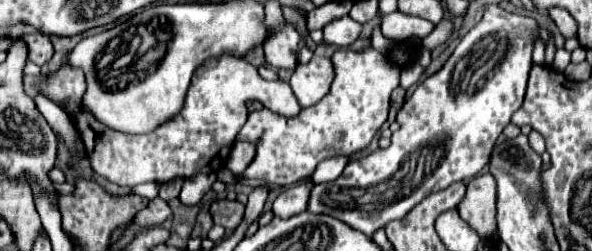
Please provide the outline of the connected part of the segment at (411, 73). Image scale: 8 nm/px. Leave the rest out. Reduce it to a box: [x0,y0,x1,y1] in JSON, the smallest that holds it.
[400,63,425,89]

